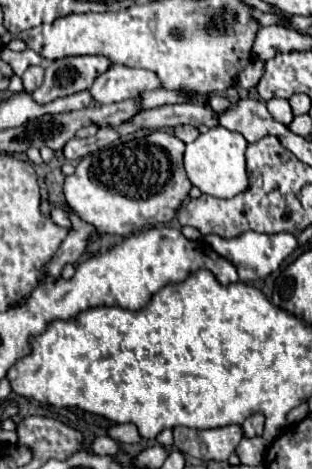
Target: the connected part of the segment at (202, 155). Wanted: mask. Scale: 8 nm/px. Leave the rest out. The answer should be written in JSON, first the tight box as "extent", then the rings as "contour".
{"extent":[183,126,249,198],"contour":[[[215,126],[205,134],[199,134],[195,142],[189,142],[185,148],[183,164],[187,178],[193,186],[197,186],[203,194],[215,198],[233,198],[243,192],[249,184],[247,178],[245,151],[247,142],[239,132],[231,132],[223,126]]]}

